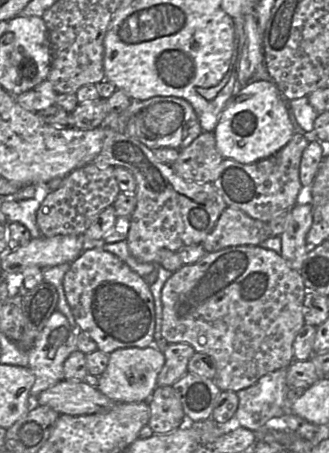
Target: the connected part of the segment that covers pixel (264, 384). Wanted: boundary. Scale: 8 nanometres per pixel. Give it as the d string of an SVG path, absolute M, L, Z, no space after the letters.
M281 368L263 376L254 385L236 392L238 408L229 422L231 430L241 427L254 432L256 435L268 431L263 430L266 422L284 415L283 403L289 389L286 384L286 376L287 368Z

